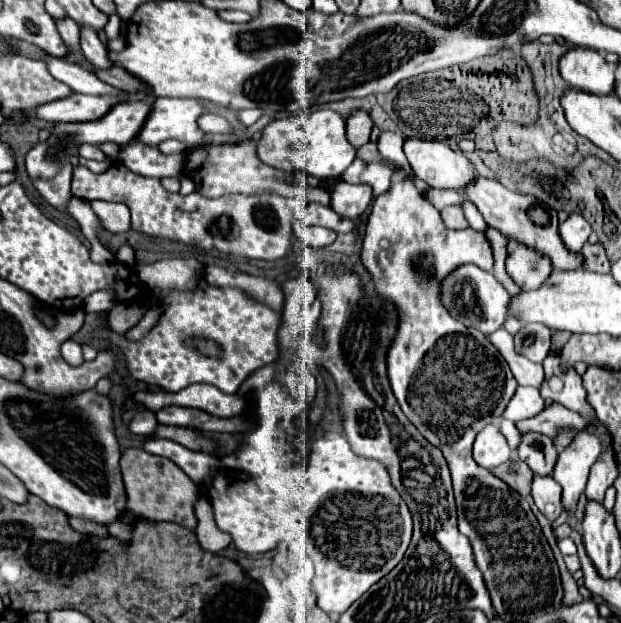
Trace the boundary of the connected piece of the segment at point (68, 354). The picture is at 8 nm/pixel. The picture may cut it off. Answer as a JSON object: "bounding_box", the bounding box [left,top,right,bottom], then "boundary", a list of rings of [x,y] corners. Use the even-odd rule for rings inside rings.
{"bounding_box":[61,339,83,365],"boundary":[[[67,339],[63,345],[61,345],[61,355],[67,363],[71,365],[81,365],[83,363],[83,355],[81,355],[81,345],[75,343],[73,339]]]}

